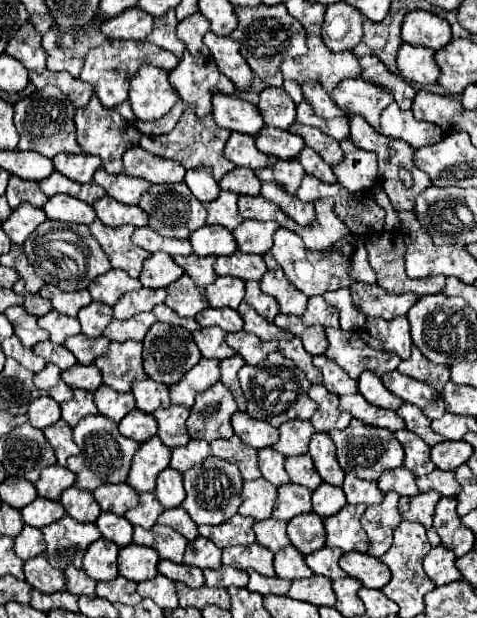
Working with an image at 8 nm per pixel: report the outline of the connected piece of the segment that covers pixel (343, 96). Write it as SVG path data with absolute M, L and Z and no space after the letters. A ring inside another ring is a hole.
M360 78L356 80L342 80L334 92L330 94L334 104L352 116L362 116L376 132L380 132L380 114L382 110L394 102L390 92L384 88L378 88L370 82L364 82Z

